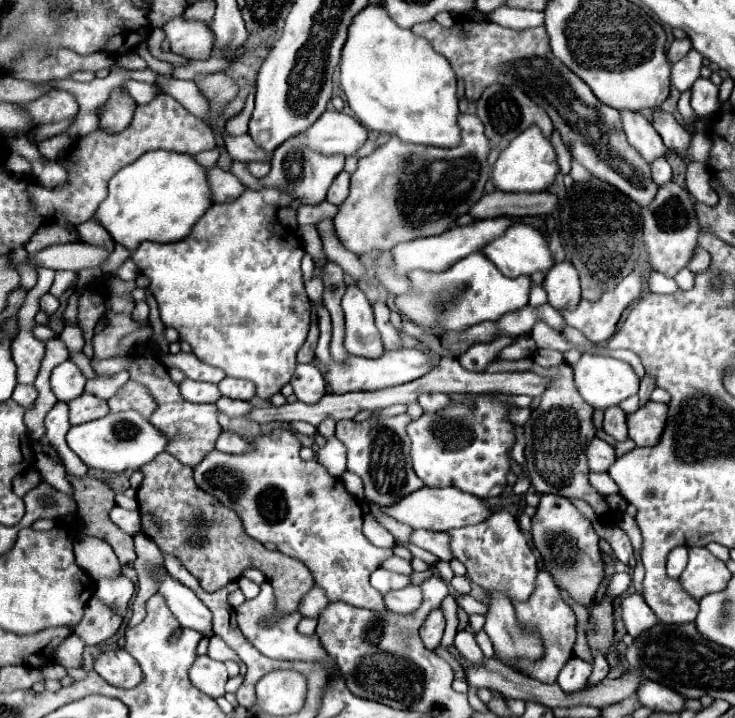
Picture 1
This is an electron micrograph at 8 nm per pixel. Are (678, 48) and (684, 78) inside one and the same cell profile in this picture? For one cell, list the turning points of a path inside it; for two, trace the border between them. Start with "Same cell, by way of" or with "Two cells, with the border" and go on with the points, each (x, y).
Two cells, with the border (671, 64), (675, 64), (676, 62), (678, 62), (678, 60), (681, 60), (691, 49), (693, 49)

